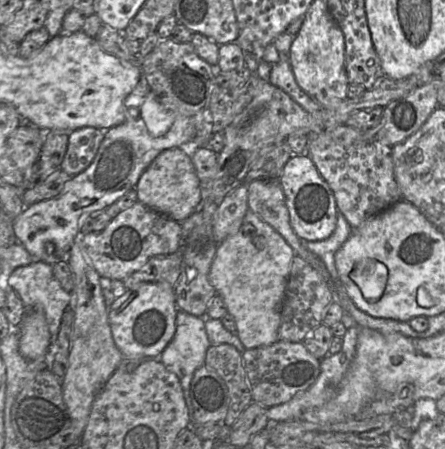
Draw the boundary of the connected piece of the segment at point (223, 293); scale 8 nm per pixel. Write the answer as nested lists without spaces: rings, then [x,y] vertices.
[[[248,209],[239,231],[216,248],[209,280],[234,317],[237,336],[246,349],[278,341],[281,310],[295,252],[268,223]]]

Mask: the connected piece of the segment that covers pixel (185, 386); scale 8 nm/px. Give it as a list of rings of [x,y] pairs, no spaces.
[[[178,310],[172,340],[158,358],[152,358],[159,359],[167,370],[178,377],[190,414],[190,426],[193,416],[190,384],[194,372],[205,364],[206,351],[210,346],[204,319]]]

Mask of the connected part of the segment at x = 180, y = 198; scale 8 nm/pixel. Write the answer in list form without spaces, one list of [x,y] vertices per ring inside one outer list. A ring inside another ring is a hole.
[[[179,147],[162,151],[141,174],[135,190],[138,201],[177,222],[189,217],[202,202],[201,181],[191,157]]]

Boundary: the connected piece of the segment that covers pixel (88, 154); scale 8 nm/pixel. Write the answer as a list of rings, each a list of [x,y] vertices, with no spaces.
[[[82,127],[71,131],[60,169],[70,176],[85,170],[95,158],[107,130],[105,128]]]

